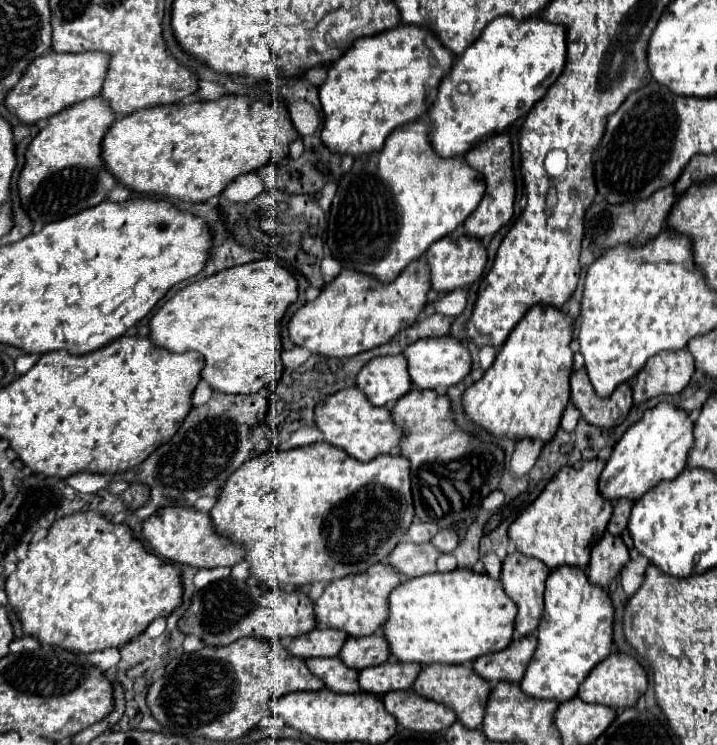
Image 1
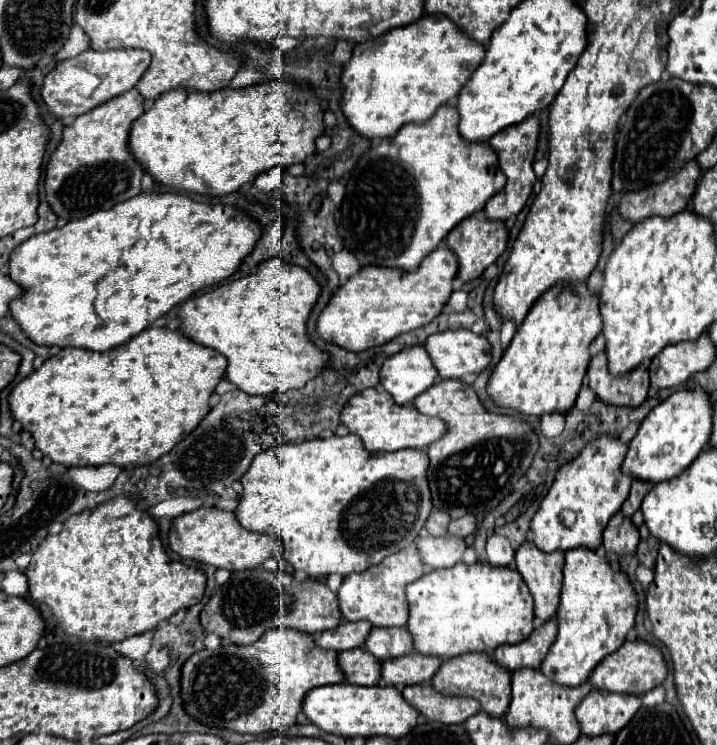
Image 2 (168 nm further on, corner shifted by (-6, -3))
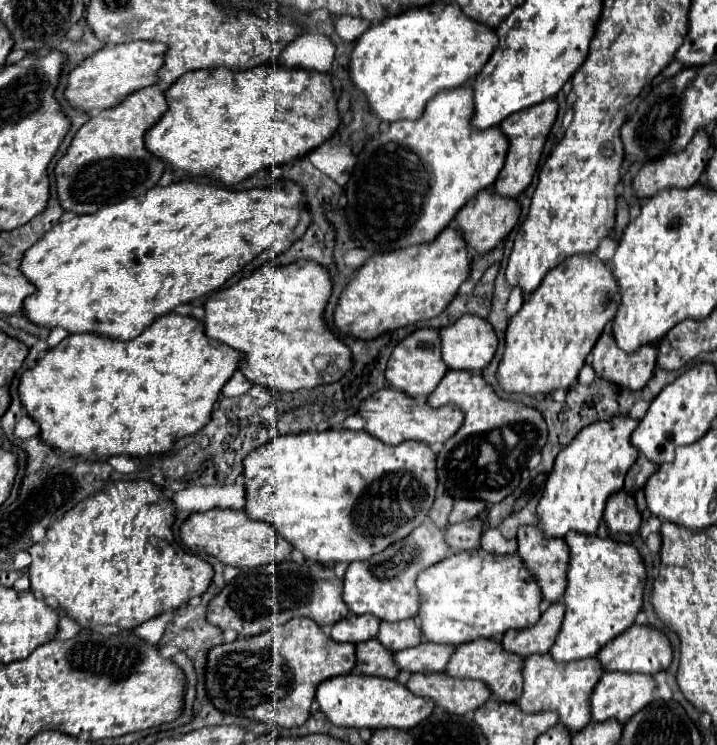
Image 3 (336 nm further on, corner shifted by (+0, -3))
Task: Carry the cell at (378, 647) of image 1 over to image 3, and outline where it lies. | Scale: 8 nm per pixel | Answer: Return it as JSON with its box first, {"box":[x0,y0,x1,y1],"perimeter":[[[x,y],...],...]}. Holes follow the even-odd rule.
{"box":[376,620,420,652],"perimeter":[[[402,620],[396,624],[380,624],[376,638],[390,652],[398,652],[398,650],[406,650],[420,644],[420,628],[416,626],[414,620]]]}

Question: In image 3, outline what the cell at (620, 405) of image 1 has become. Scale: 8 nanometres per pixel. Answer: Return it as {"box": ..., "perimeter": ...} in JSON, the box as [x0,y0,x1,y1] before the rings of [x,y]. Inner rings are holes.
{"box":[588,332,656,390],"perimeter":[[[604,332],[596,342],[588,364],[602,380],[618,384],[622,388],[642,390],[646,382],[652,378],[652,372],[656,366],[654,352],[656,352],[654,346],[648,346],[628,356],[626,352],[620,352],[620,348],[616,348],[612,334]]]}

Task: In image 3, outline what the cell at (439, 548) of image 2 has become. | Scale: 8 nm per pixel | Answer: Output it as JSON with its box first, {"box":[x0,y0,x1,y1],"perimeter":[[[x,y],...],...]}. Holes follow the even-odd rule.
{"box":[446,518,482,552],"perimeter":[[[478,518],[446,528],[446,544],[452,552],[476,550],[480,536],[482,536],[482,522]]]}

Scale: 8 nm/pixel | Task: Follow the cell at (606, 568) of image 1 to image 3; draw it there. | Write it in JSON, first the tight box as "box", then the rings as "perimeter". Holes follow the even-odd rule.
{"box":[604,490,640,534],"perimeter":[[[624,490],[616,492],[616,496],[610,496],[604,510],[604,520],[610,532],[636,534],[640,528],[640,514],[636,510],[634,498]]]}

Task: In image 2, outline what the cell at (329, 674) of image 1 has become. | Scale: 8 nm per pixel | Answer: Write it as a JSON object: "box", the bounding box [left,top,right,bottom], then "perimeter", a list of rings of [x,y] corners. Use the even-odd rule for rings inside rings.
{"box":[338,648,382,686],"perimeter":[[[364,648],[340,652],[338,660],[340,660],[340,666],[350,684],[374,686],[380,682],[382,662],[374,660],[374,656],[370,656],[370,652],[364,652]]]}

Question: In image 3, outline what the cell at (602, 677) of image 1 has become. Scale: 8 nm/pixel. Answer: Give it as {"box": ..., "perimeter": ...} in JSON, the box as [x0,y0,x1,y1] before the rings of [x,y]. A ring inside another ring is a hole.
{"box":[598,624,672,676],"perimeter":[[[634,624],[598,652],[598,662],[600,662],[604,672],[624,672],[624,674],[648,674],[648,676],[654,676],[654,674],[658,674],[658,672],[662,672],[662,670],[666,670],[670,666],[672,648],[670,648],[668,638],[662,632],[658,632],[658,630],[650,628],[650,626]]]}

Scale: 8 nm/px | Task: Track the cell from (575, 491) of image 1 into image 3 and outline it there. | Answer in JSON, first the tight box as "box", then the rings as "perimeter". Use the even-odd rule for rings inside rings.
{"box":[536,416,638,538],"perimeter":[[[616,416],[616,420],[590,424],[556,456],[554,468],[546,480],[544,494],[538,502],[536,514],[540,530],[546,538],[564,538],[570,530],[580,534],[596,534],[602,520],[606,500],[622,490],[624,476],[636,462],[638,452],[630,444],[630,434],[638,426],[638,420],[628,416]]]}

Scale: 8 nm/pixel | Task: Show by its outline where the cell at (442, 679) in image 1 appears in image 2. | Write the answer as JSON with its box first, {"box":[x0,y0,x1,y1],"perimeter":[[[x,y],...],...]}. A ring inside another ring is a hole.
{"box":[432,652,512,718],"perimeter":[[[468,652],[466,656],[454,656],[454,660],[442,662],[440,670],[432,678],[432,686],[444,694],[472,696],[482,704],[484,712],[502,718],[506,714],[506,708],[510,706],[510,676],[512,674],[506,672],[506,668],[498,668],[498,664],[490,660],[490,654]]]}

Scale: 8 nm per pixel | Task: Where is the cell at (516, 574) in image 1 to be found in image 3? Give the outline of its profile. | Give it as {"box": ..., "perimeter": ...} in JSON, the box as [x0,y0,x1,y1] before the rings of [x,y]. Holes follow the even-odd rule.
{"box":[518,526,568,602],"perimeter":[[[522,526],[518,530],[518,556],[542,590],[542,600],[560,602],[564,568],[568,568],[568,546],[564,540],[544,540],[538,526]]]}

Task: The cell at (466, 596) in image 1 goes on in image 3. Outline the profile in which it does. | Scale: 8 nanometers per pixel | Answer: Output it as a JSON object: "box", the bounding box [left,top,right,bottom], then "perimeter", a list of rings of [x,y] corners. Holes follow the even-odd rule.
{"box":[416,550,540,646],"perimeter":[[[484,550],[450,554],[424,570],[416,588],[420,592],[422,638],[434,644],[458,646],[478,638],[500,640],[508,630],[524,630],[540,618],[540,588],[528,580],[516,554],[496,556]]]}

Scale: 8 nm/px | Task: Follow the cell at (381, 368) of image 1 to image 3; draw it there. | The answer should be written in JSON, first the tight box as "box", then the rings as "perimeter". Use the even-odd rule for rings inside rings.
{"box":[386,328,446,398],"perimeter":[[[420,328],[416,332],[412,332],[410,336],[406,336],[392,352],[388,366],[386,366],[386,380],[392,388],[402,390],[404,394],[408,394],[410,398],[426,398],[430,392],[434,392],[434,388],[438,386],[438,382],[444,378],[446,370],[444,362],[440,362],[440,340],[436,336],[438,330],[434,328]]]}

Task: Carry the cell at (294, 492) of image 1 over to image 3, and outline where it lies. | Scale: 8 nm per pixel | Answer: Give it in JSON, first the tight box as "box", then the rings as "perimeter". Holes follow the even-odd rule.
{"box":[244,430,436,566],"perimeter":[[[324,430],[324,432],[304,432],[304,434],[288,434],[278,436],[272,442],[264,444],[264,448],[258,448],[256,452],[248,454],[244,460],[244,488],[246,488],[246,506],[244,512],[250,520],[264,520],[270,522],[276,532],[288,540],[296,550],[304,554],[304,558],[332,566],[338,562],[356,562],[356,560],[368,560],[374,554],[380,554],[388,546],[392,546],[398,540],[404,540],[412,530],[416,530],[424,520],[432,506],[434,494],[436,494],[436,454],[420,442],[404,442],[398,446],[386,446],[378,440],[372,440],[364,430],[352,432],[352,430]]]}

